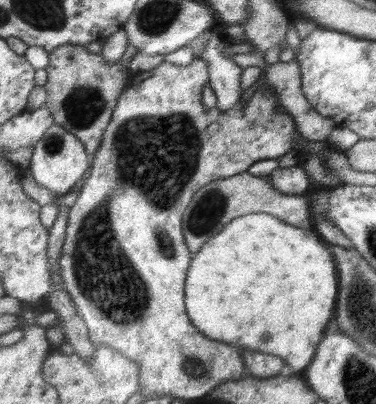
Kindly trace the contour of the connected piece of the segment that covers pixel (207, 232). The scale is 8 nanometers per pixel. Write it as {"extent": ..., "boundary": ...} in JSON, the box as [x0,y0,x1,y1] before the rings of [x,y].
{"extent":[182,171,312,255],"boundary":[[[245,171],[229,178],[214,180],[193,195],[182,214],[183,238],[188,251],[194,255],[228,222],[249,213],[271,214],[295,228],[312,229],[310,200],[305,194],[283,194],[272,187],[268,176],[254,176]]]}

